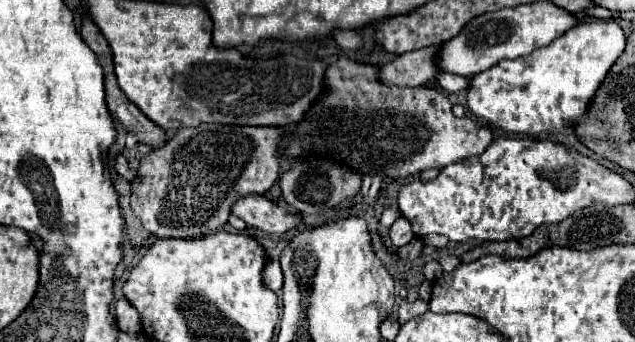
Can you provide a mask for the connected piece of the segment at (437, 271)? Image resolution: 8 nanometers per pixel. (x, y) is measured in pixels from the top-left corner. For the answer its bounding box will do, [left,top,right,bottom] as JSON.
[422,260,444,280]

